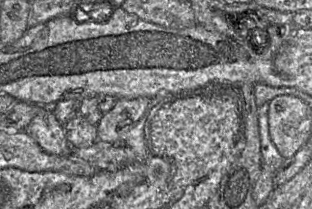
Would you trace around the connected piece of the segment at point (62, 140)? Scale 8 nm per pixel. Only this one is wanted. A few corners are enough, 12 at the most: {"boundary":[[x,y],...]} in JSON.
{"boundary":[[42,107],[25,129],[48,154],[70,146],[52,107]]}

